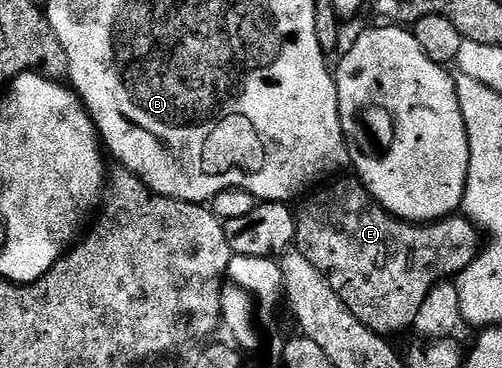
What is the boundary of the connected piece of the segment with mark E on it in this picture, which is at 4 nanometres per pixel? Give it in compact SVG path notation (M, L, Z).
M337 180L330 182L335 184L327 183L318 190L323 192L315 191L311 200L301 201L302 209L297 209L294 229L300 254L304 254L304 258L308 258L308 262L312 262L312 266L316 266L316 270L328 278L328 286L340 294L340 302L344 302L344 306L356 314L360 323L373 332L391 334L390 332L402 332L405 328L415 327L424 300L432 294L434 287L439 282L457 278L478 257L484 247L483 233L473 220L467 220L462 214L447 216L444 220L430 222L425 226L403 222L391 216L370 195L361 180Z

